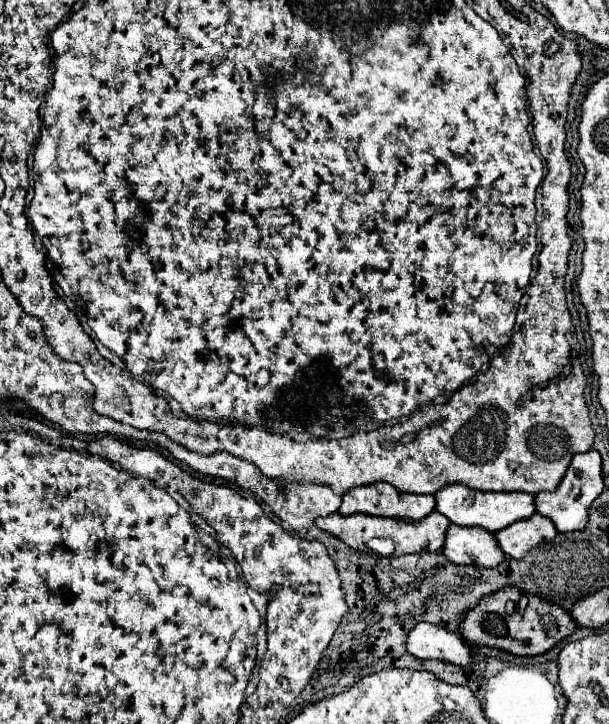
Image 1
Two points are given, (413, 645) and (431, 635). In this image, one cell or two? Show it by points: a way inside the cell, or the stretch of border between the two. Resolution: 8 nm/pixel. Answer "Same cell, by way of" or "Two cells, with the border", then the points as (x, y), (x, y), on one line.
Same cell, by way of (422, 640)

